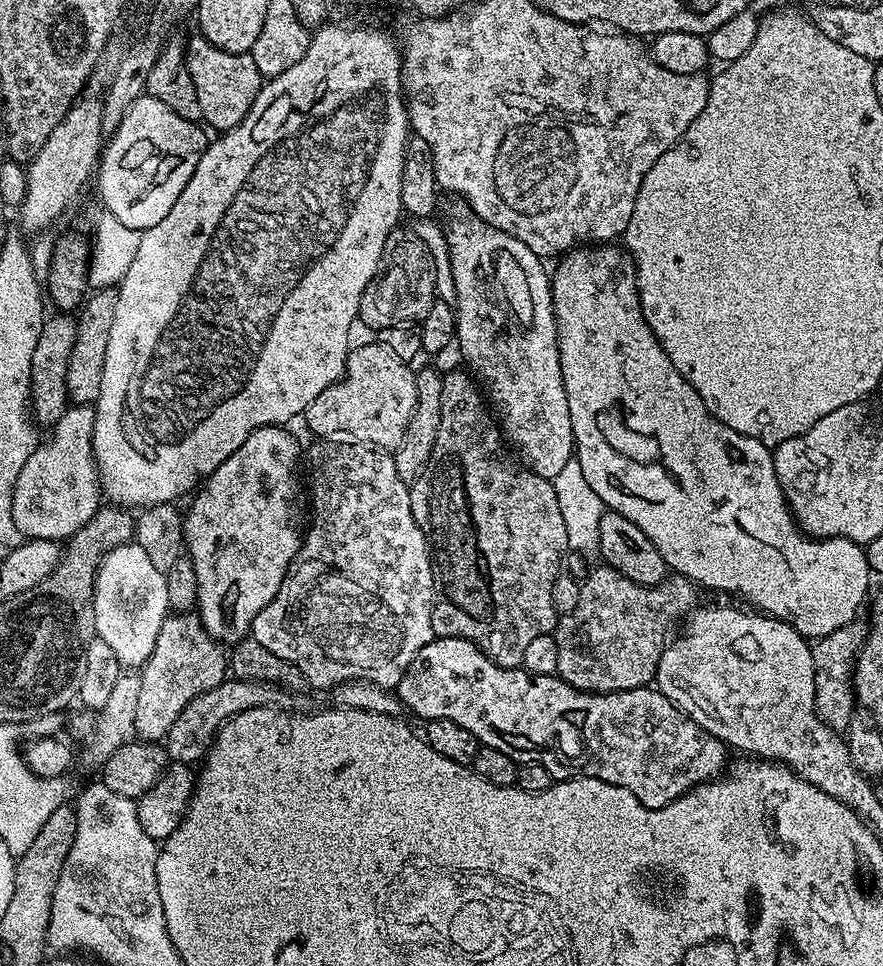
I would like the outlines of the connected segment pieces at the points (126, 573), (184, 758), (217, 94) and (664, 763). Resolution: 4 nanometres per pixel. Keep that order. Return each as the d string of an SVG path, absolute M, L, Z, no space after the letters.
M134 542L123 544L104 555L104 561L96 571L94 582L94 626L96 636L114 650L118 662L128 670L139 669L150 658L154 646L158 642L158 632L162 630L162 622L170 615L168 595L166 594L166 578L150 563L146 550Z
M225 678L221 684L214 686L206 694L198 694L182 714L174 722L174 726L168 731L166 737L166 751L168 759L172 764L199 765L208 750L212 741L216 738L216 732L230 718L234 718L242 710L251 708L266 708L277 703L277 689L271 684L260 684L258 681L246 681L235 678Z
M199 34L193 36L193 40L186 44L186 67L194 82L194 90L198 90L202 120L209 129L217 128L217 133L223 134L246 118L250 106L254 106L254 98L260 93L262 77L258 66L254 66L251 52L227 52L215 48Z
M449 636L434 638L429 644L422 646L422 650L418 650L418 654L414 654L414 662L410 662L406 674L402 674L400 679L398 695L401 705L407 711L409 708L414 715L421 716L421 721L427 722L434 718L450 718L450 722L458 722L458 726L463 726L465 730L470 730L470 734L474 734L474 738L480 741L483 747L502 750L502 754L510 754L510 758L514 758L517 764L538 762L538 766L546 766L546 770L550 770L553 781L571 780L573 776L598 778L602 782L622 786L622 790L630 790L630 794L634 794L634 798L638 798L638 802L642 802L642 806L647 808L666 806L670 802L677 800L682 794L689 792L692 788L697 788L697 786L705 784L708 780L716 779L717 776L725 771L730 760L730 755L728 756L728 752L730 753L729 745L721 742L716 736L711 736L697 720L690 719L682 709L672 704L670 698L663 696L659 688L655 686L622 690L621 692L580 692L557 675L536 676L532 672L524 671L523 667L503 668L498 666L478 646Z

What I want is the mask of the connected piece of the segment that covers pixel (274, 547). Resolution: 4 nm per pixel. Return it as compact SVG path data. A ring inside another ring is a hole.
M273 426L270 428L259 428L251 432L246 438L246 442L242 442L242 446L238 446L238 450L234 450L234 454L230 454L230 458L226 458L226 462L222 462L222 466L218 466L218 470L214 470L214 474L208 477L199 491L191 497L191 500L193 500L192 505L188 508L188 512L186 508L186 515L184 516L184 546L187 559L192 561L194 575L198 578L198 598L194 608L200 617L204 629L224 646L235 646L251 633L254 618L271 602L274 594L278 594L278 590L288 573L288 568L292 565L293 560L296 559L302 543L302 527L300 528L302 448L296 445L295 438L287 432L288 430L284 426Z

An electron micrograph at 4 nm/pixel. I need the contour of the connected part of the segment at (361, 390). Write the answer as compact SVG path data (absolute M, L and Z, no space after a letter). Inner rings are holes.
M375 342L364 344L361 348L353 347L348 354L348 361L344 367L344 375L318 394L314 402L305 410L302 417L303 423L308 423L308 428L313 432L316 438L332 438L336 432L345 432L345 437L353 441L367 444L374 448L385 450L395 450L402 442L402 434L406 434L407 423L410 422L410 416L415 408L415 378L416 372L413 371L405 361L394 358L386 346Z

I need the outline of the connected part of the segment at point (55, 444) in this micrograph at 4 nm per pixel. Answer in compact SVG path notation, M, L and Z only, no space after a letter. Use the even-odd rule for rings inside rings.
M69 406L66 414L51 425L48 441L37 443L34 454L26 458L18 482L14 482L14 526L29 540L67 541L102 507L100 474L92 453L95 407Z

